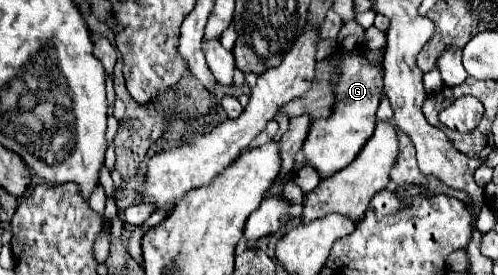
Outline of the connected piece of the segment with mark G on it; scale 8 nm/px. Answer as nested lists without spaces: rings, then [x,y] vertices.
[[[357,51],[341,55],[341,77],[335,79],[335,109],[329,119],[315,119],[311,123],[309,135],[303,143],[303,153],[307,157],[307,163],[319,171],[321,179],[331,177],[335,171],[345,169],[357,153],[363,149],[363,145],[369,141],[369,137],[375,131],[375,111],[379,107],[381,95],[383,95],[383,73],[377,65],[369,63],[363,55],[357,55]]]

